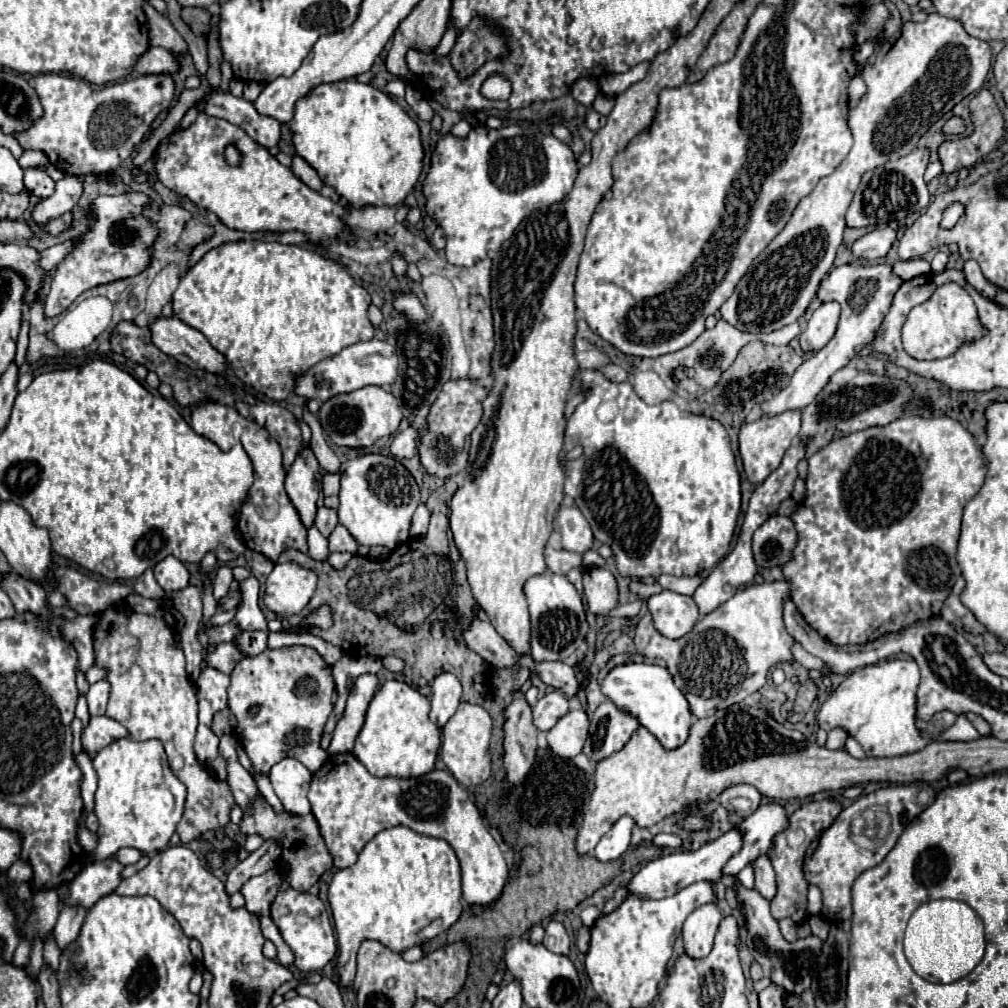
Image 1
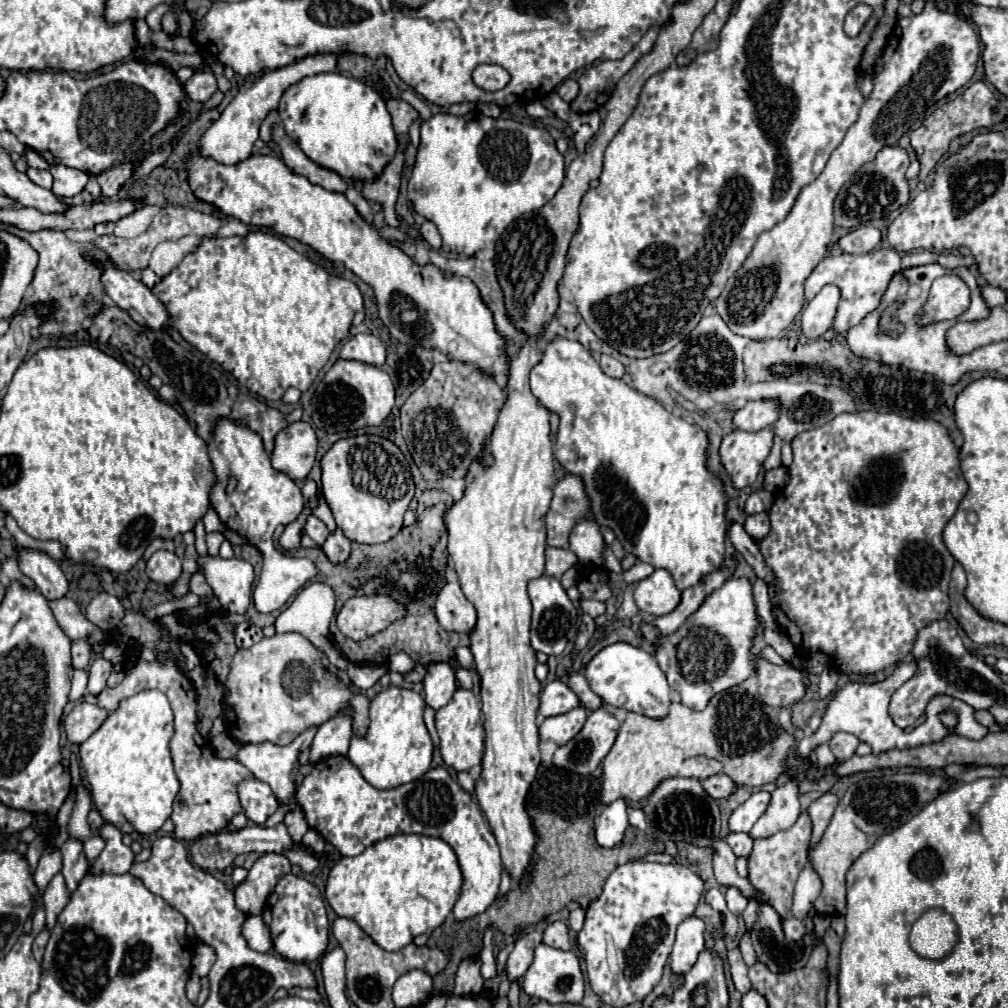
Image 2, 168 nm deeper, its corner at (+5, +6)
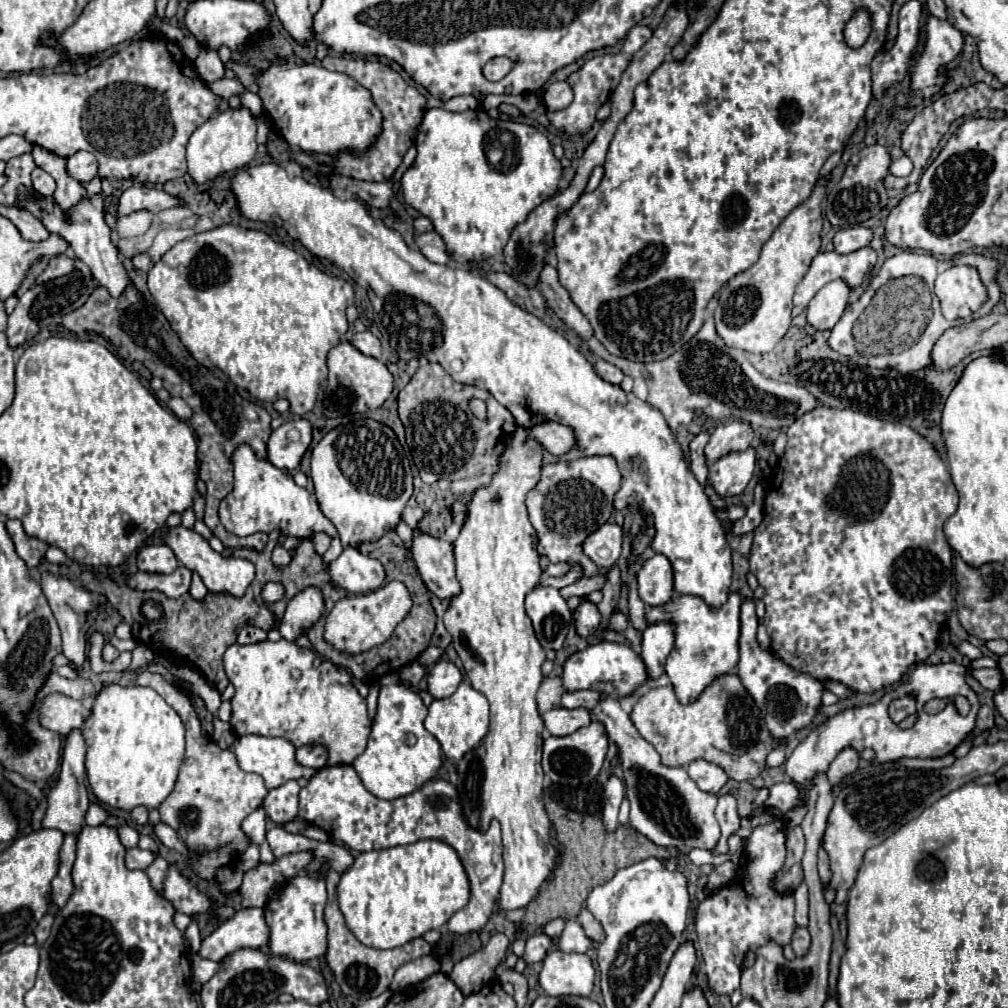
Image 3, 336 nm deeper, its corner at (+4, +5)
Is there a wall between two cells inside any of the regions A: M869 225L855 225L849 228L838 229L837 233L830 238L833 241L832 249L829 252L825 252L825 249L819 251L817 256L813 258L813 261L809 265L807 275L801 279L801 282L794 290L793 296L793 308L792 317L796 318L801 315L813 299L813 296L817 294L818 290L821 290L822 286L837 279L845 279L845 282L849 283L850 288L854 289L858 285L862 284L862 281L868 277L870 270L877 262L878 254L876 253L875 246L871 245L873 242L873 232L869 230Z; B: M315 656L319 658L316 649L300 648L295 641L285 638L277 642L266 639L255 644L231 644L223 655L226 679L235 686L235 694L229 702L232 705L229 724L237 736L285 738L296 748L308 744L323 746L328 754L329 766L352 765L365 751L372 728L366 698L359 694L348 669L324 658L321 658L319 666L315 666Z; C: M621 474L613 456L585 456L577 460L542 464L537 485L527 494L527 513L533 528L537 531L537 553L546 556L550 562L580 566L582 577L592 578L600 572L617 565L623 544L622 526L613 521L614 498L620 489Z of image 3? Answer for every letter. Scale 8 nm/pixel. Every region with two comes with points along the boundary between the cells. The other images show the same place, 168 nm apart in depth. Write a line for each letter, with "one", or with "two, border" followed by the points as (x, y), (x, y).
A: two, border (870, 245), (867, 244), (848, 253), (838, 253), (831, 249)
B: one
C: two, border (612, 520), (607, 520), (582, 542), (583, 552), (601, 571)

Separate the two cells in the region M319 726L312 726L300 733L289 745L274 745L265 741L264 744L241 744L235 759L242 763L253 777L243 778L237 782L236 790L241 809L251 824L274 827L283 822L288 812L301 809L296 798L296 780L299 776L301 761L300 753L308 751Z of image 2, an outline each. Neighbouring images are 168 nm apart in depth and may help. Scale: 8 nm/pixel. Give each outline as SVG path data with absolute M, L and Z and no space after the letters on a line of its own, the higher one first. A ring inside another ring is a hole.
M319 726L309 727L309 729L300 733L300 736L296 737L289 745L274 745L268 741L258 745L241 744L235 759L242 763L255 779L269 785L274 797L279 801L278 810L265 821L265 826L269 828L274 827L278 823L283 822L284 816L287 816L288 812L295 812L296 809L301 809L296 798L296 780L297 776L299 776L298 771L301 764L301 761L298 761L298 759L300 759L302 749L304 749L304 753L308 751L318 728Z
M254 777L243 778L236 785L241 809L251 824L265 826L265 821L278 810L279 801L269 785Z

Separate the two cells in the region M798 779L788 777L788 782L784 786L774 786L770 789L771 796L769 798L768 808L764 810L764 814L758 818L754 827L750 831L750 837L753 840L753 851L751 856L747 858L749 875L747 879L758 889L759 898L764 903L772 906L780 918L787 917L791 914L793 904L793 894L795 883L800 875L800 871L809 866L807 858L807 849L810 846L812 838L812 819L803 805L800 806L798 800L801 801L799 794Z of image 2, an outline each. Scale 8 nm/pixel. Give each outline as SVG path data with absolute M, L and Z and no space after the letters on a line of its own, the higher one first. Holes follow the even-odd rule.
M788 777L784 786L774 786L770 789L768 808L749 833L752 840L767 839L774 833L790 829L796 823L803 809L803 805L798 803L798 800L801 801L798 795L799 783L798 779Z
M803 808L798 820L790 829L774 833L767 839L753 840L753 851L747 858L749 867L747 879L758 889L760 900L772 906L780 918L791 914L795 883L800 871L809 866L807 849L810 846L812 829L812 819Z

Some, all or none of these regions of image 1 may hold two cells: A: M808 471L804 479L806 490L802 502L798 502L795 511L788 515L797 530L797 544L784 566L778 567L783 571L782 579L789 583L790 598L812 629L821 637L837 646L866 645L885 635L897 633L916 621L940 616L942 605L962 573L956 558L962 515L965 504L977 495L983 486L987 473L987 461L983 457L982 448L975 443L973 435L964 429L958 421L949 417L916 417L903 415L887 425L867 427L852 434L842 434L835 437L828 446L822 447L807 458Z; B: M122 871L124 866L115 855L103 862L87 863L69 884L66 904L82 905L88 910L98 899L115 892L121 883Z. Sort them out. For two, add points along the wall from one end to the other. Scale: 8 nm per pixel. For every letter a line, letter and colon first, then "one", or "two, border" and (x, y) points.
A: one
B: one

